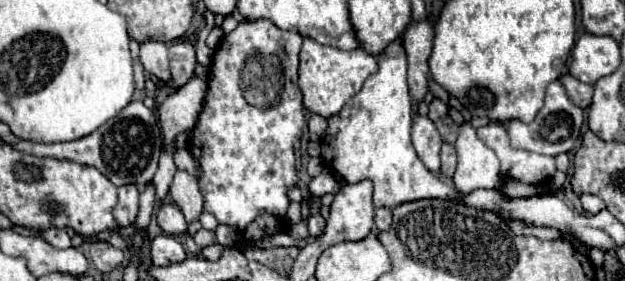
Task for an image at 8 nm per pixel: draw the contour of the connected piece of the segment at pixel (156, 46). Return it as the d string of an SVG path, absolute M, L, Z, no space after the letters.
M145 40L139 50L139 62L149 74L155 74L159 80L169 82L169 58L167 58L167 44L157 40Z

